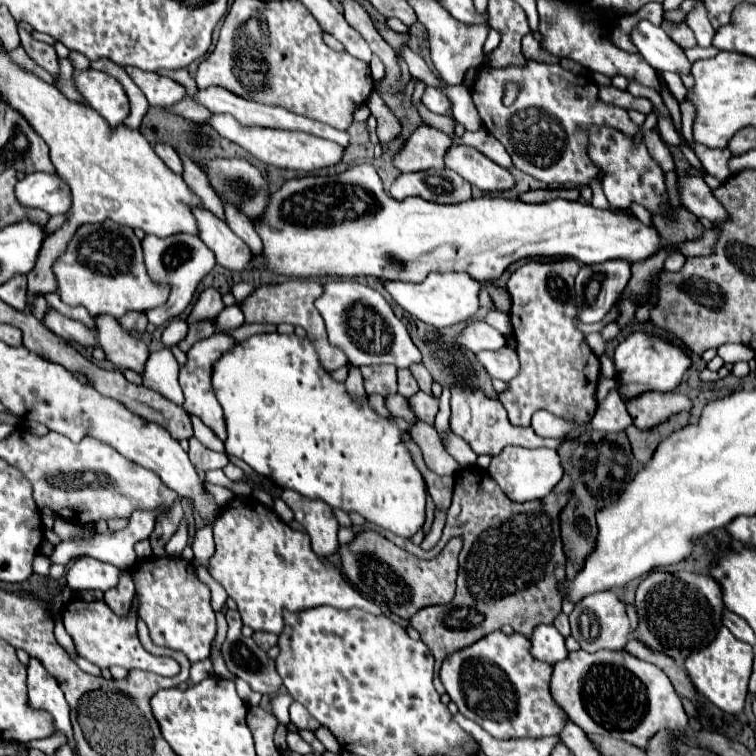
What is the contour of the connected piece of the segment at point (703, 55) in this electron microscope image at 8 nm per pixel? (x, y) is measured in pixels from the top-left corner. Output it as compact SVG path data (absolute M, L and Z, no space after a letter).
M693 47L693 49L685 49L685 55L687 59L693 63L693 61L699 61L699 59L709 59L709 57L715 57L719 51L715 47L709 47L709 49L703 49L703 47Z

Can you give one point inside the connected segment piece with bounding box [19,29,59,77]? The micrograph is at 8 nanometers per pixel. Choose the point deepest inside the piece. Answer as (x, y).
(44, 54)

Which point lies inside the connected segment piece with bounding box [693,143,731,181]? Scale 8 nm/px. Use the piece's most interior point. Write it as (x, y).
(714, 160)

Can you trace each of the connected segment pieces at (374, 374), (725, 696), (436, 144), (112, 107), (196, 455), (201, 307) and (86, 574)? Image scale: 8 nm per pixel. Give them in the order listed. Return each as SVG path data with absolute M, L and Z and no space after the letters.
M389 365L361 367L367 393L379 393L383 397L397 393L397 369Z
M721 627L711 645L707 645L701 651L695 651L685 659L685 669L701 695L705 695L721 711L737 715L745 707L751 663L753 663L753 647L745 641L735 639L727 627Z
M421 125L409 137L405 147L393 157L393 161L401 173L445 169L443 159L451 145L453 141L445 133L429 125Z
M91 67L75 69L73 81L83 101L93 107L109 123L109 127L117 127L129 117L127 91L109 73L95 71Z
M191 437L189 439L189 459L197 471L211 471L211 469L223 469L229 459L225 453L215 453L207 449L201 441Z
M209 287L209 289L205 289L199 295L199 299L197 299L197 303L195 303L195 307L193 307L187 323L191 325L191 323L201 321L201 319L215 319L223 309L225 309L225 305L221 301L221 293L217 289Z
M79 557L71 563L65 577L67 577L67 585L75 591L83 591L83 589L107 591L109 587L117 585L119 571L121 569L117 569L115 565L103 563L99 559Z

